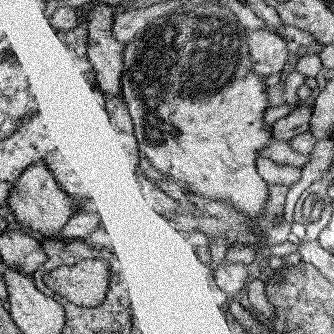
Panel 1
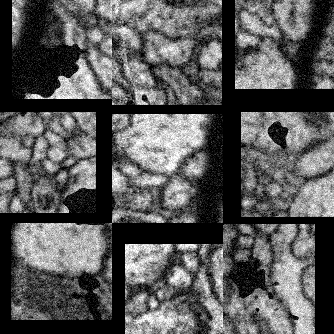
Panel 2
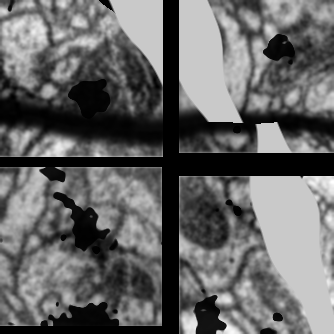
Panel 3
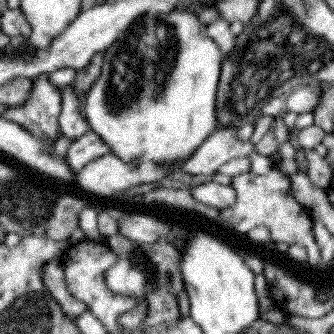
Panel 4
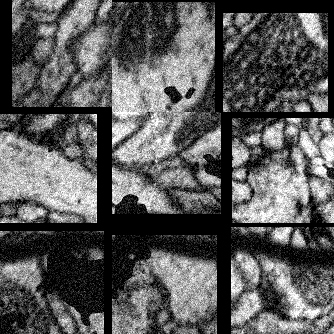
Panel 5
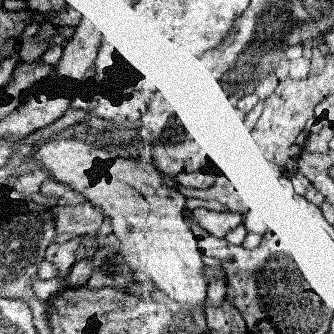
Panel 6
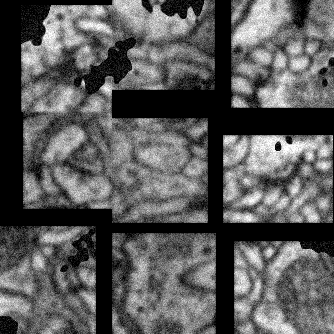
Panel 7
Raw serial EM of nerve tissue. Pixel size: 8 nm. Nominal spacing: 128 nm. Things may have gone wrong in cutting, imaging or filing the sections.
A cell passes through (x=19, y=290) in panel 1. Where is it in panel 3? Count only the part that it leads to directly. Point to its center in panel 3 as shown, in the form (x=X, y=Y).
(x=19, y=217)

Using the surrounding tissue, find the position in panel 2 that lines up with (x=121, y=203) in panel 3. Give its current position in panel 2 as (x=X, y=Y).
(x=112, y=3)

